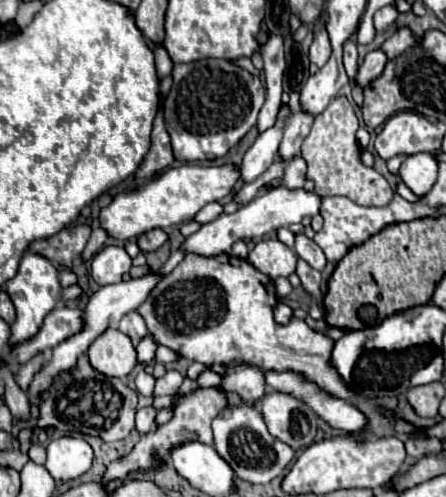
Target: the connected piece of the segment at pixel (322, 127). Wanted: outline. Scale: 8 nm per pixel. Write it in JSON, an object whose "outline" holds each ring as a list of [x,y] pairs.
{"outline":[[[336,96],[326,106],[326,110],[320,112],[314,118],[312,130],[302,142],[302,154],[304,154],[304,158],[308,162],[308,176],[306,178],[312,178],[314,184],[316,184],[314,190],[320,190],[320,194],[324,194],[324,196],[346,196],[346,198],[350,198],[352,202],[356,202],[360,206],[384,206],[384,204],[388,204],[392,200],[394,192],[392,192],[390,184],[384,180],[382,174],[378,174],[374,168],[366,168],[360,162],[360,146],[358,146],[358,140],[356,140],[358,126],[360,124],[358,124],[352,102],[346,96]]]}

